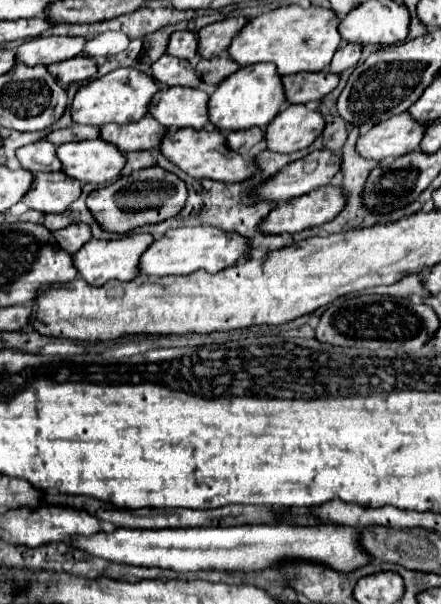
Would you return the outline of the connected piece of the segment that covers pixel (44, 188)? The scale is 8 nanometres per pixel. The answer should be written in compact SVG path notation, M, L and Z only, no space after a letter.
M58 173L36 175L22 201L40 213L64 213L66 207L78 199L82 183Z

